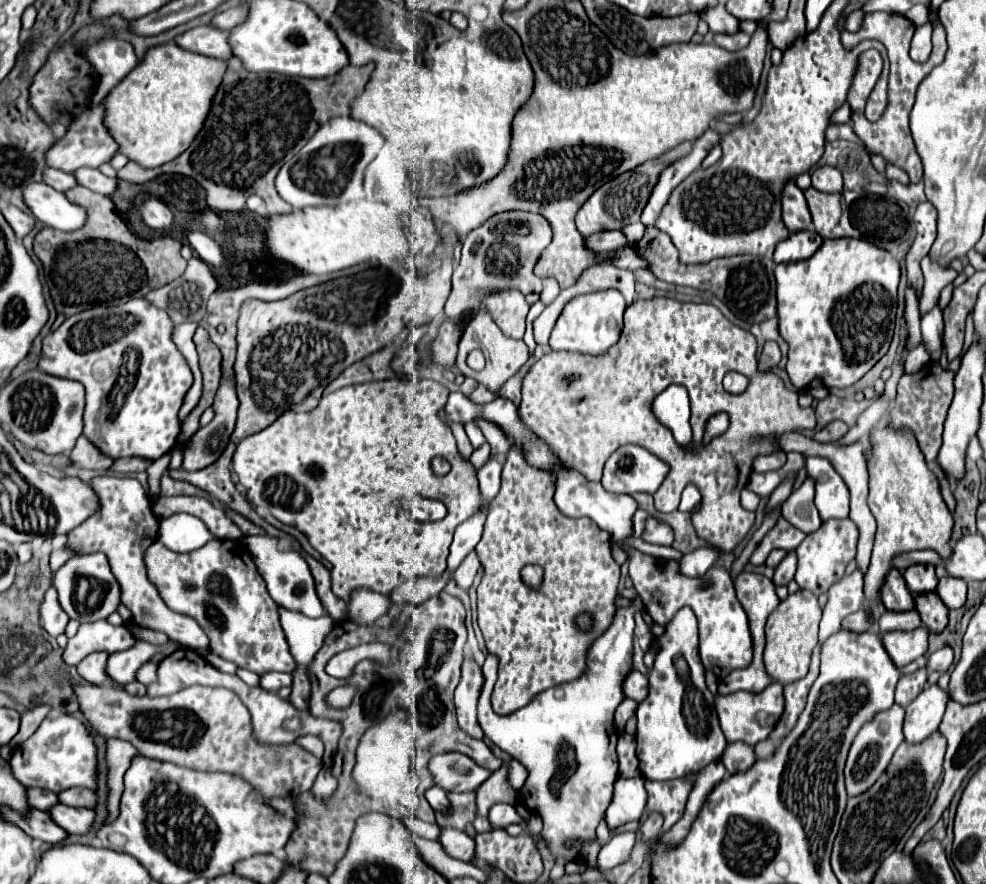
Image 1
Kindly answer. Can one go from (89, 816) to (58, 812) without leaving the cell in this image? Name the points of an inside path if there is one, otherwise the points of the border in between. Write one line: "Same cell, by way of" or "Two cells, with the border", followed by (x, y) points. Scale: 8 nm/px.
Same cell, by way of (73, 815)

